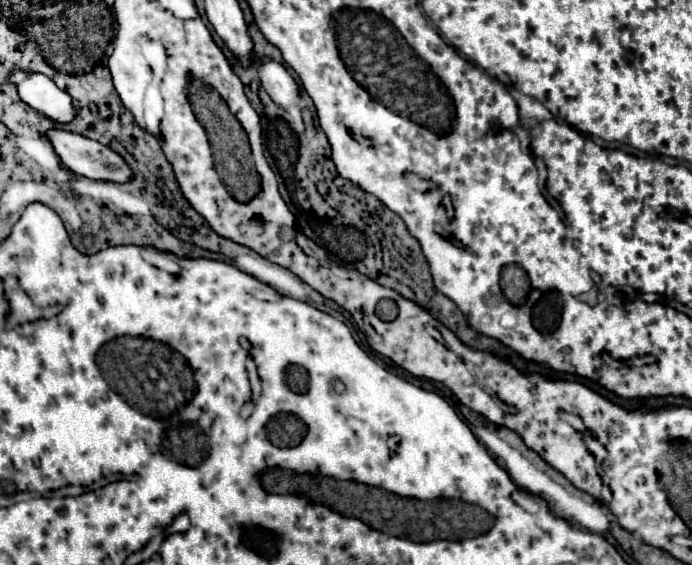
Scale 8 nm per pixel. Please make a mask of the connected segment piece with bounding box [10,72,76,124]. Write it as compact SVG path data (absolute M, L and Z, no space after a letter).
M12 72L10 80L18 86L20 98L38 114L50 118L56 124L74 122L76 108L72 104L72 98L64 90L60 90L48 76Z

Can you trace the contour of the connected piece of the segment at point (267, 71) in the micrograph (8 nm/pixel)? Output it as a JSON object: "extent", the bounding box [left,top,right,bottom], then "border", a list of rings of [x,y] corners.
{"extent":[258,56,300,108],"border":[[[260,56],[258,74],[262,80],[262,88],[270,94],[270,98],[278,106],[290,108],[300,100],[294,78],[288,74],[288,70],[282,64],[274,62],[270,56]]]}

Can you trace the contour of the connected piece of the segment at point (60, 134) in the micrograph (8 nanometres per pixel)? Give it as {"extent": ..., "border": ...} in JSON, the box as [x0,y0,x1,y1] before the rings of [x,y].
{"extent":[48,130,132,184],"border":[[[50,130],[48,138],[62,164],[74,174],[116,184],[132,180],[132,170],[128,170],[124,158],[114,150],[108,150],[108,146],[64,130]]]}

